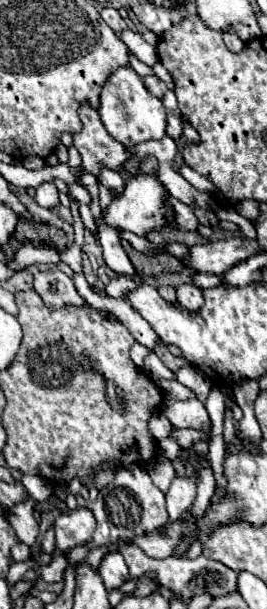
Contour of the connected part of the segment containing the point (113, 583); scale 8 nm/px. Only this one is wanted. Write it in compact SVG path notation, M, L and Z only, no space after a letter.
M109 551L101 565L99 565L99 573L103 577L103 583L107 587L107 591L113 591L117 589L123 581L129 579L129 571L127 571L127 565L123 561L123 555L119 551Z

